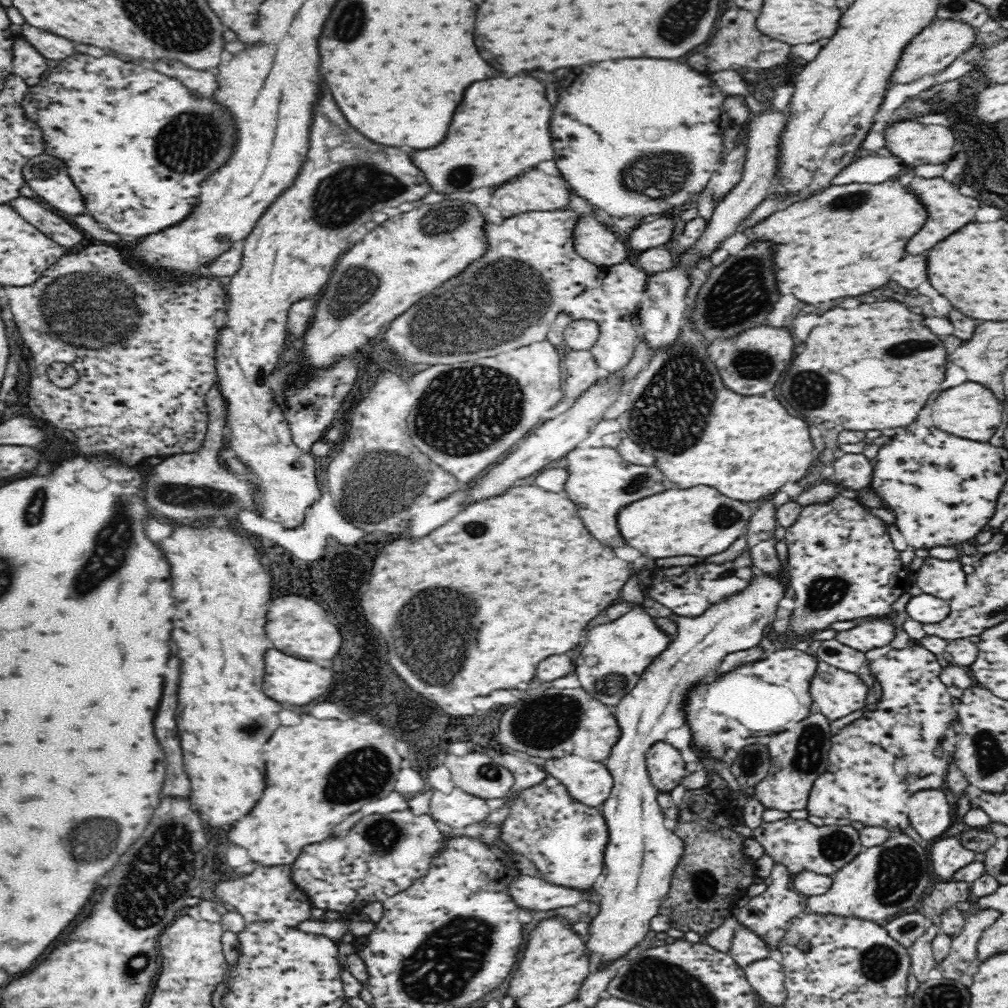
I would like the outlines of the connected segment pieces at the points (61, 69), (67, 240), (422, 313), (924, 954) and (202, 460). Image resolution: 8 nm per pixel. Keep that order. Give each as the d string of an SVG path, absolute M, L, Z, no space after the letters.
M75 50L70 56L66 56L58 61L58 65L52 68L48 80L44 80L28 88L26 100L22 102L26 117L35 123L38 123L42 133L44 133L44 141L46 141L46 152L54 157L62 158L68 164L68 174L72 176L72 181L76 182L76 186L80 189L82 198L86 201L86 210L100 222L102 227L110 228L118 234L126 234L126 236L148 236L148 234L156 234L162 232L166 228L172 228L180 222L184 222L186 218L190 218L190 214L194 212L194 208L202 202L202 184L222 166L228 164L228 160L234 154L236 148L236 140L238 140L238 128L236 128L236 120L234 116L220 104L216 102L216 97L200 96L194 90L186 88L178 78L174 76L166 76L158 70L150 70L144 68L142 64L136 62L124 62L118 56L91 56L87 53L80 53Z
M18 196L10 201L10 205L24 217L24 220L62 246L70 248L84 240L85 234L76 223L69 222L32 197Z
M562 208L522 212L504 218L500 224L485 222L483 235L488 244L486 252L458 276L446 280L398 316L386 330L386 340L400 358L406 358L414 364L446 364L450 360L464 360L464 356L474 358L472 354L512 340L528 326L534 326L538 322L552 325L560 312L570 312L576 298L582 298L586 290L592 290L596 286L600 272L598 265L580 257L574 249L571 232L576 218L576 213Z
M933 924L916 940L915 944L908 949L911 960L909 972L914 974L919 984L928 982L930 972L935 969L936 958L932 951L934 936L940 932L940 926Z
M218 378L207 392L208 426L202 444L191 453L171 455L157 465L152 465L150 482L146 484L148 490L148 504L174 518L182 524L213 524L220 528L223 523L239 527L238 514L252 512L259 515L260 507L256 503L256 490L260 485L255 481L238 478L228 466L222 465L218 459L218 452L222 450L224 430L228 426L228 401L222 395Z

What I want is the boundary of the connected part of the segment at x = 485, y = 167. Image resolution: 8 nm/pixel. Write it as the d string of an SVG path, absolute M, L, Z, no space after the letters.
M494 78L470 84L462 96L462 104L454 112L446 138L434 148L414 150L410 154L412 164L424 174L430 188L438 194L470 192L476 188L494 188L508 182L514 176L520 176L532 166L538 166L542 160L552 160L552 138L550 138L550 112L552 104L546 100L544 86L534 78Z

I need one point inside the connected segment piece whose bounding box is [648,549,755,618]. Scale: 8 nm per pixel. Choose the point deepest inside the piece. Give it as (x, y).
(688, 590)

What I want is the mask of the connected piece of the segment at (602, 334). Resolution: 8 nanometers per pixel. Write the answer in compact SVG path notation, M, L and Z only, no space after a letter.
M627 318L606 320L599 324L599 335L590 354L602 368L620 371L633 357L637 336L636 328Z

